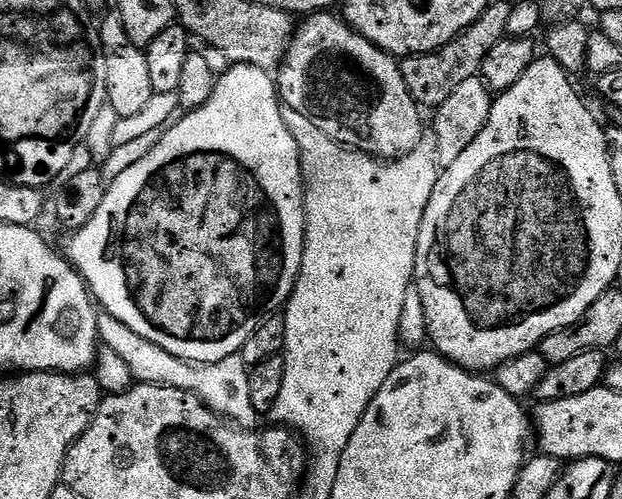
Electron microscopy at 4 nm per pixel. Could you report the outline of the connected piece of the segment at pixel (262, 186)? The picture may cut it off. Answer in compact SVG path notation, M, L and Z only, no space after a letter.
M233 64L228 68L230 70L226 74L222 73L218 77L215 92L211 100L203 104L203 108L188 111L181 116L185 118L178 117L158 137L155 148L151 148L143 160L131 164L123 176L108 183L99 212L95 212L91 221L70 237L73 239L67 251L73 269L85 279L90 295L104 313L131 328L131 332L143 336L143 340L159 344L159 348L171 352L171 356L194 364L218 362L232 354L240 354L243 344L247 344L247 336L251 336L261 322L276 315L288 303L299 276L305 247L305 180L301 177L303 159L299 156L295 136L291 136L287 124L283 124L282 103L279 101L274 75L254 66Z

